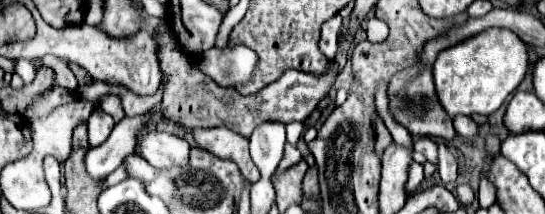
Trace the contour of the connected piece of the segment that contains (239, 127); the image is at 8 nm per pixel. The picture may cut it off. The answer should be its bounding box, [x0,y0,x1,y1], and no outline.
[156,31,340,137]

